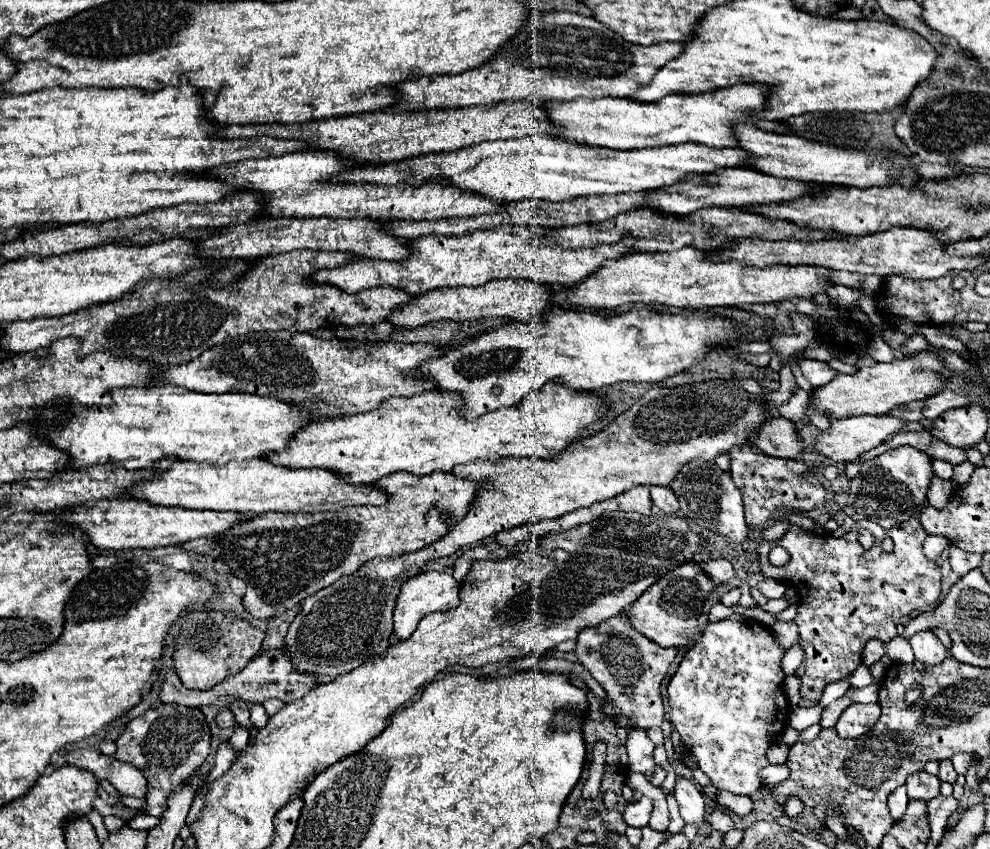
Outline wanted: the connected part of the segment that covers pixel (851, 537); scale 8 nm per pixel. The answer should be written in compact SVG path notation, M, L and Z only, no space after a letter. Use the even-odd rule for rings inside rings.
M910 518L892 530L888 530L888 536L894 538L894 552L886 554L880 548L882 542L882 528L874 522L862 522L852 528L842 538L828 536L828 534L812 534L802 530L800 526L790 526L786 534L776 540L778 546L786 548L790 552L790 562L786 566L774 566L768 560L768 552L772 548L770 542L762 542L758 548L760 554L760 568L762 574L768 578L776 578L780 582L796 586L800 594L800 604L798 604L798 614L796 614L796 624L800 632L800 644L804 646L806 658L802 666L796 670L796 674L802 680L802 698L806 700L818 700L824 686L848 676L848 672L854 672L854 668L862 662L862 648L866 640L870 638L880 638L882 642L888 642L896 636L896 624L900 624L902 616L908 616L912 610L922 610L934 604L940 596L940 568L928 560L922 554L922 542L928 536L926 530L922 528L918 518ZM858 530L870 530L874 534L874 546L864 548L858 542Z

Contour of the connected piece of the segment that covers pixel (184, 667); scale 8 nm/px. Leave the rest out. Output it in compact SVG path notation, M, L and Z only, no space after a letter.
M218 610L184 614L182 620L178 620L178 624L172 628L172 636L176 640L176 674L180 676L182 684L192 690L214 688L218 682L226 680L228 674L246 668L246 664L260 654L264 640L264 634L248 622L242 622L232 614L224 614Z

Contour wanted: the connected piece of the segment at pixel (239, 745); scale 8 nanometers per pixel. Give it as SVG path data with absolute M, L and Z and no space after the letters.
M238 726L238 728L234 730L234 734L230 736L228 744L230 744L230 748L234 750L234 754L236 754L236 756L240 756L240 754L246 750L246 746L248 746L248 730Z

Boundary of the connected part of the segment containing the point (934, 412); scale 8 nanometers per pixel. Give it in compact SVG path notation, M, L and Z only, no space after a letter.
M944 390L936 396L930 396L922 408L922 416L936 420L942 412L952 410L952 408L962 408L962 406L970 406L972 398L968 394L958 394L952 390Z

